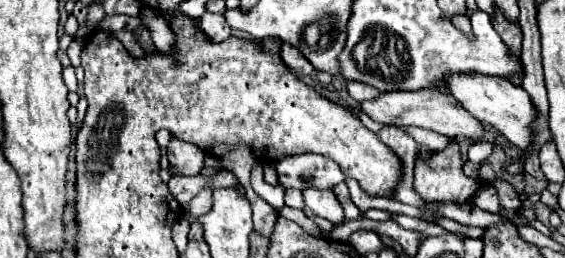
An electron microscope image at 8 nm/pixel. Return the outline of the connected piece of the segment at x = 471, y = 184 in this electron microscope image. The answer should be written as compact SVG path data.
M450 140L450 144L440 150L434 152L434 158L430 158L430 162L422 162L422 158L418 158L416 154L416 164L414 164L414 188L416 192L422 196L422 200L426 202L472 202L476 190L478 190L478 182L470 176L466 176L462 172L462 152L456 140Z

